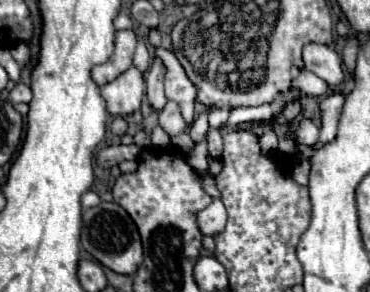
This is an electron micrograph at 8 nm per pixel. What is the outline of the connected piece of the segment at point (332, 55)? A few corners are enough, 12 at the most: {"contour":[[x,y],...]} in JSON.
{"contour":[[307,44],[303,62],[331,88],[345,80],[343,60],[331,46]]}

